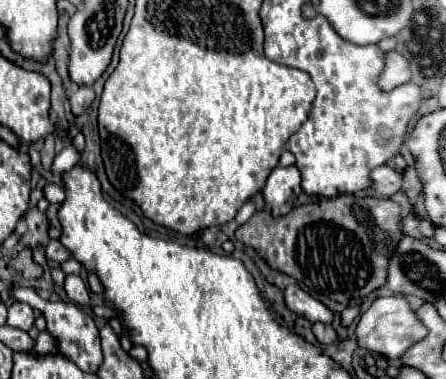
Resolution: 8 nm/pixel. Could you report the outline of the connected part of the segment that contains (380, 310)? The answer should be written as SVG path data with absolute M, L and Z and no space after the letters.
M403 295L377 297L371 307L361 315L357 323L357 343L367 351L377 351L389 359L399 359L415 341L421 341L427 335L427 327L415 317L409 301Z

